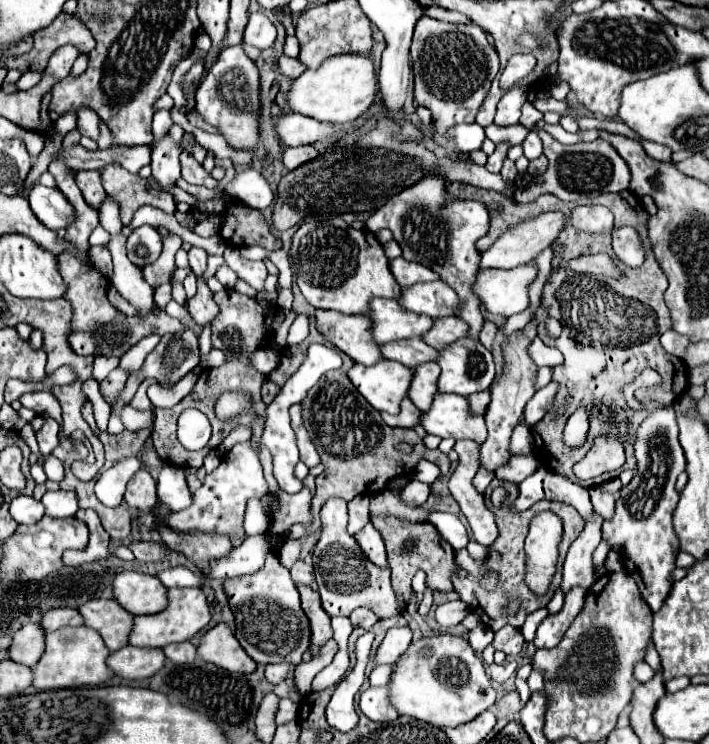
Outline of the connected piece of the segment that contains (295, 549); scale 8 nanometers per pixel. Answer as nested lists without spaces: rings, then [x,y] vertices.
[[[291,538],[291,540],[287,540],[287,542],[283,544],[283,548],[279,550],[279,560],[281,560],[281,564],[283,564],[285,568],[291,568],[291,566],[297,562],[299,554],[301,554],[301,542],[295,540],[295,538]]]

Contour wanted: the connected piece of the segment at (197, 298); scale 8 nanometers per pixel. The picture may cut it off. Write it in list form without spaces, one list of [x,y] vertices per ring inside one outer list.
[[[201,278],[197,282],[197,294],[187,302],[187,310],[199,326],[205,326],[205,324],[213,322],[213,318],[217,314],[213,292],[207,288],[207,284]]]

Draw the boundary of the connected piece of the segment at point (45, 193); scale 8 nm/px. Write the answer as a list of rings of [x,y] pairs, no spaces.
[[[35,184],[27,200],[33,214],[51,230],[67,228],[73,222],[73,206],[67,202],[59,188]]]

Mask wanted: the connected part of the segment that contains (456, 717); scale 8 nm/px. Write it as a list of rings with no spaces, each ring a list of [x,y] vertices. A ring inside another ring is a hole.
[[[437,634],[411,642],[407,652],[397,660],[397,670],[389,688],[391,702],[399,714],[437,728],[455,728],[471,722],[495,702],[495,690],[485,674],[483,660],[473,652],[469,642],[453,634]],[[423,648],[429,648],[427,656],[423,656]]]

